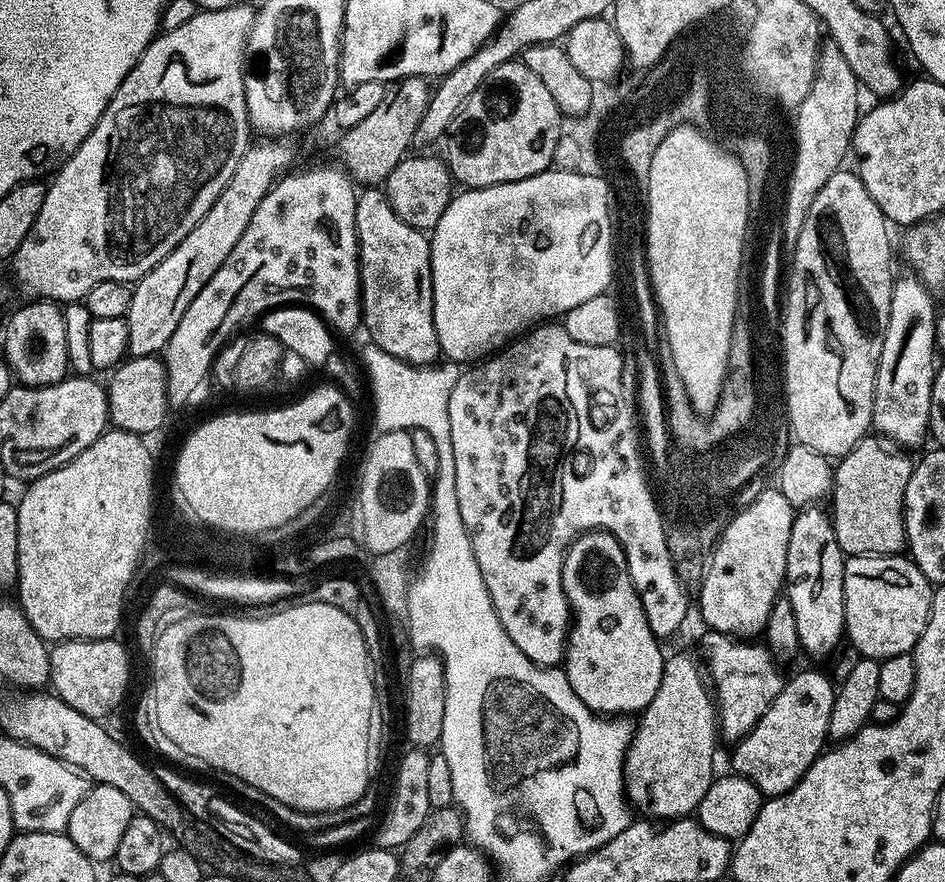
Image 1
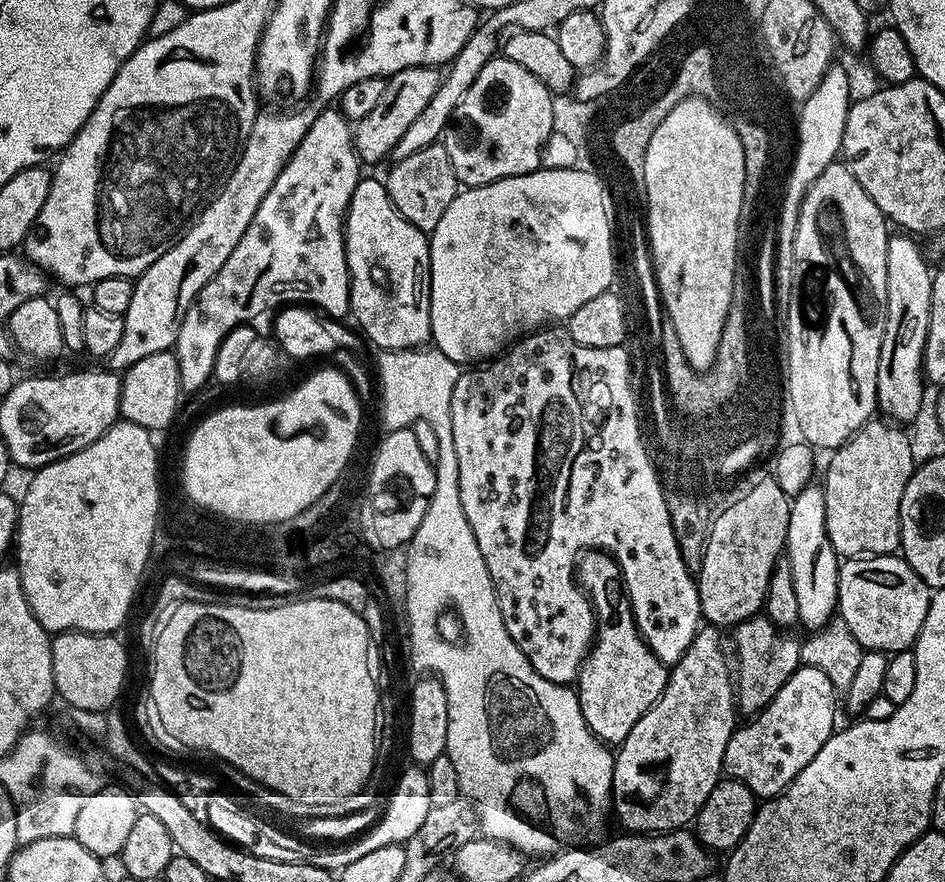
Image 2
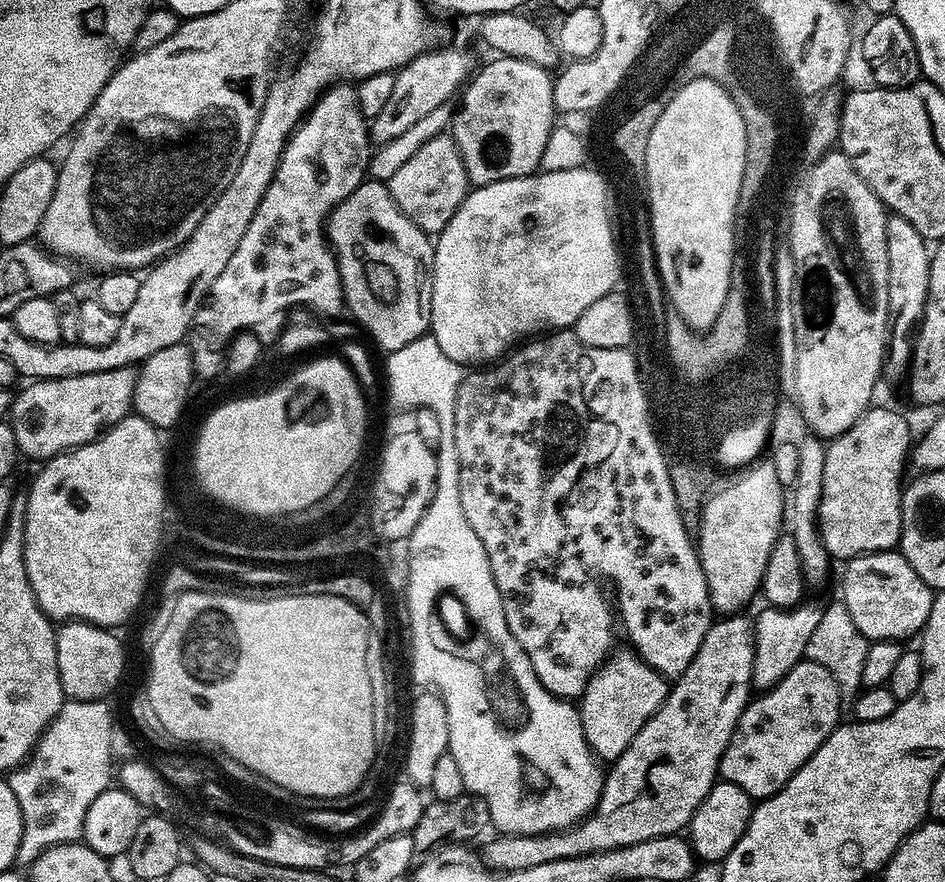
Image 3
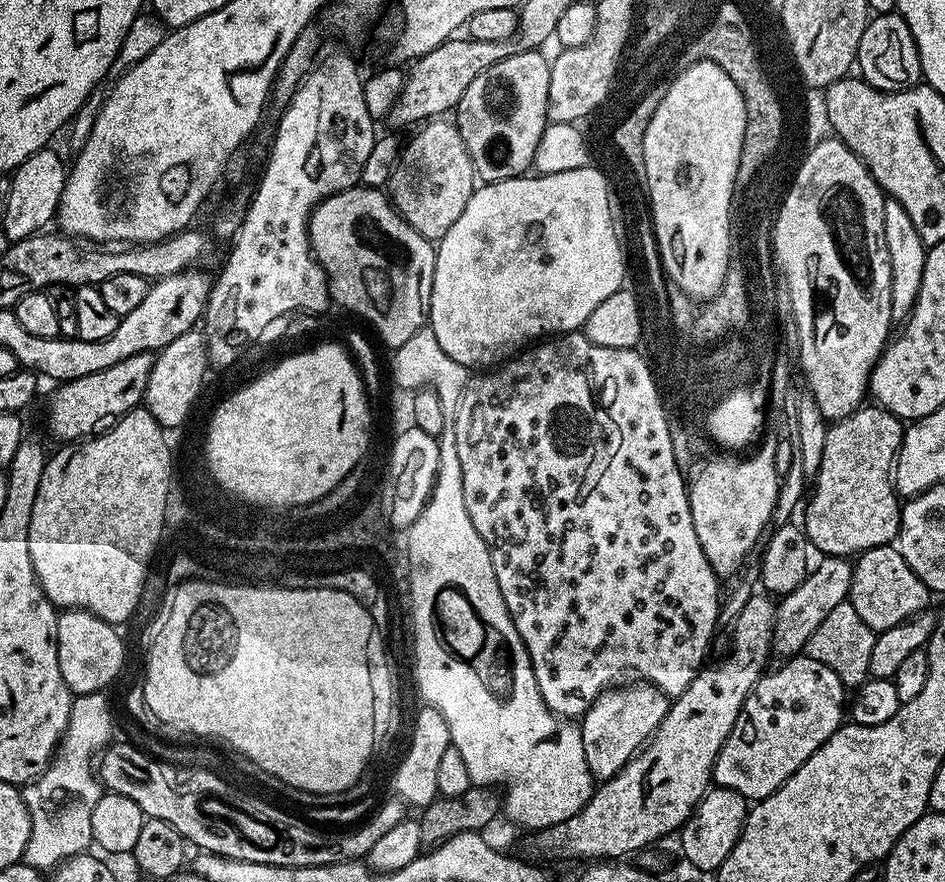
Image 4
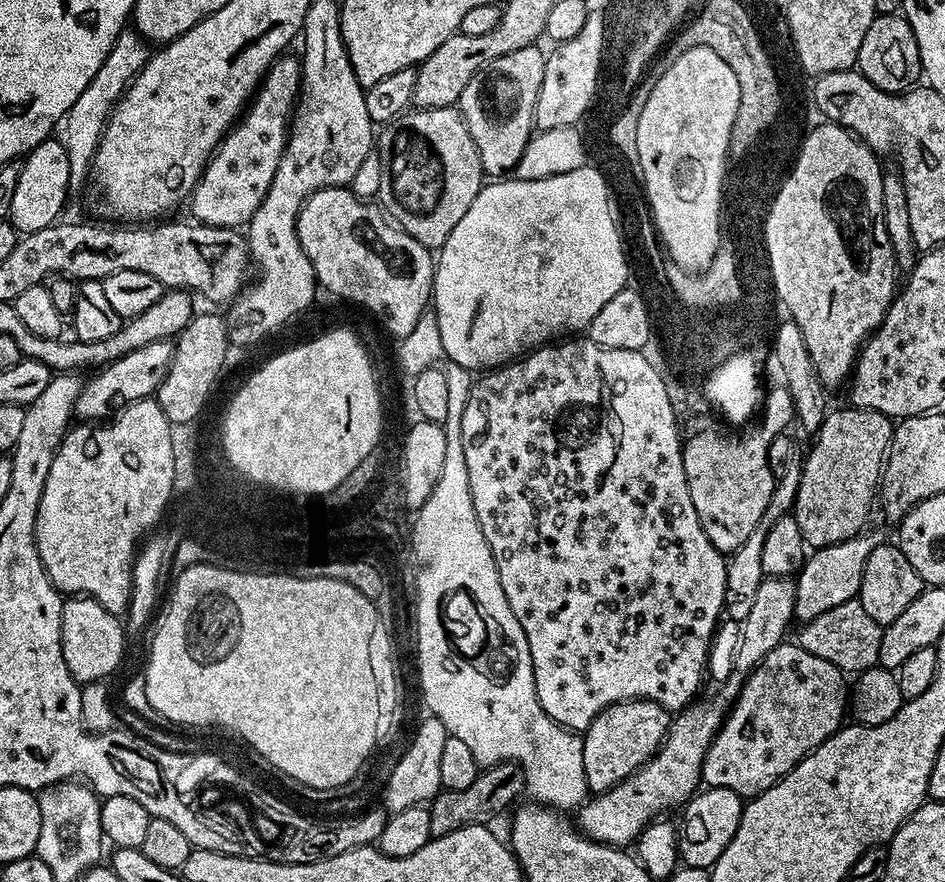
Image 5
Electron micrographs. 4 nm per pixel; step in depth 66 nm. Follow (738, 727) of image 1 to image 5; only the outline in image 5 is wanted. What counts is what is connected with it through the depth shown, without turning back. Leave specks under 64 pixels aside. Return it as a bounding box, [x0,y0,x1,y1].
[795,534,877,622]

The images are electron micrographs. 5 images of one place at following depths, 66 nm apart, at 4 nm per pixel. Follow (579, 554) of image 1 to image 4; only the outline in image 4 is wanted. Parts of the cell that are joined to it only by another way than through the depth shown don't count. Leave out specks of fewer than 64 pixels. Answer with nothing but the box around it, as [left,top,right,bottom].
[579,679,669,782]

